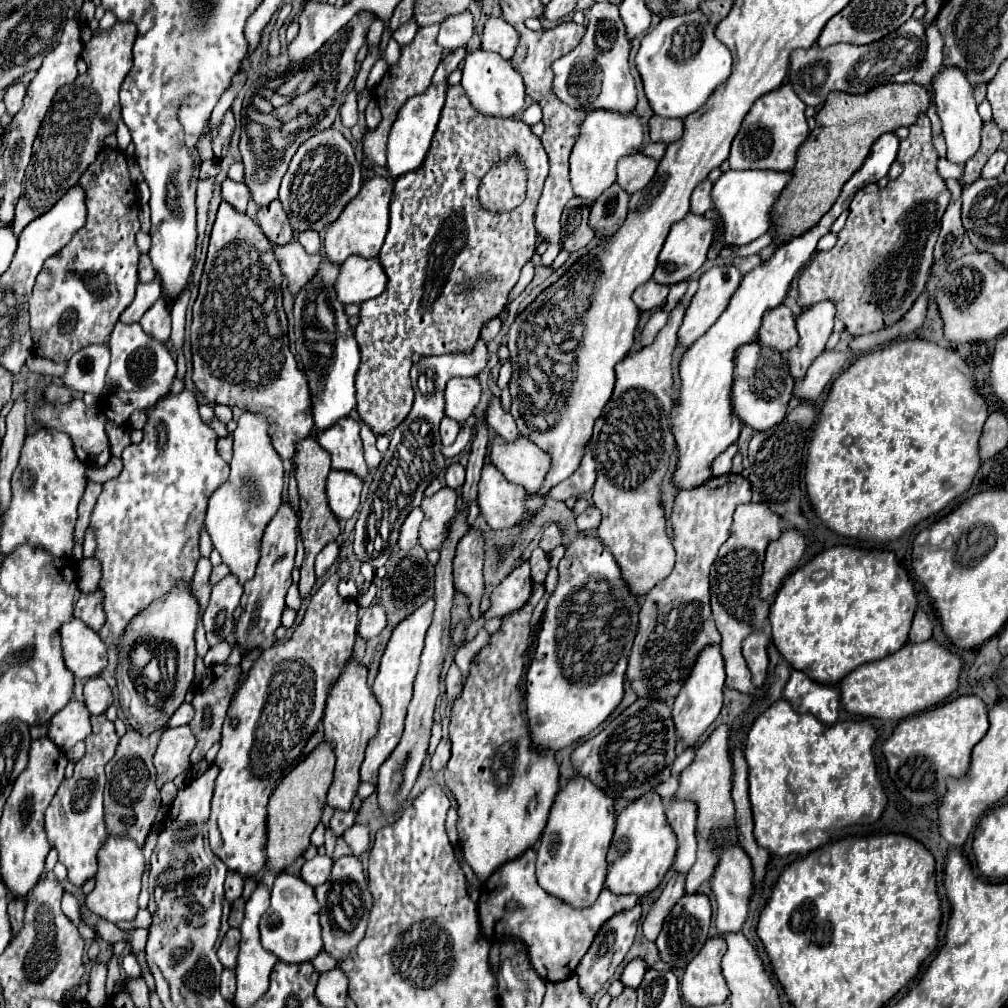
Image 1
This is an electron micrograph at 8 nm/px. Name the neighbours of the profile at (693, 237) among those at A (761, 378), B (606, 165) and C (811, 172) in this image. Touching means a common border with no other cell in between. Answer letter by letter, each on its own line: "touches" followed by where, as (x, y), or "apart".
A: apart
B: apart
C: apart

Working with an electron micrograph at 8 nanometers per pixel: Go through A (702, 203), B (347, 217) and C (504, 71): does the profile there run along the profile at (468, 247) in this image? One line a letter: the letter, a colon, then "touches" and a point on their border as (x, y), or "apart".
A: apart
B: touches (389, 217)
C: touches (482, 111)

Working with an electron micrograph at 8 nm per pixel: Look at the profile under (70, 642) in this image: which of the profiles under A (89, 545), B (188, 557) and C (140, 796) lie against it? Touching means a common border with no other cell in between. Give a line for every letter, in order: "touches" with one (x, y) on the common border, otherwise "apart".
A: apart
B: touches (102, 639)
C: apart

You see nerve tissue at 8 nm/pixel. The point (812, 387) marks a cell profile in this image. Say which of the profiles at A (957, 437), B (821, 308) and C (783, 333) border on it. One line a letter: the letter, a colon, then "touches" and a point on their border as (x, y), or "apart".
A: touches (846, 366)
B: touches (810, 365)
C: apart

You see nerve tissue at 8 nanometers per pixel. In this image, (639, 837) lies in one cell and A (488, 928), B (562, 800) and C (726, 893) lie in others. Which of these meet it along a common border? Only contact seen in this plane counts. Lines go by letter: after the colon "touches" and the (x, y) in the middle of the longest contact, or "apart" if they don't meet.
A: touches (622, 894)
B: touches (608, 850)
C: apart

